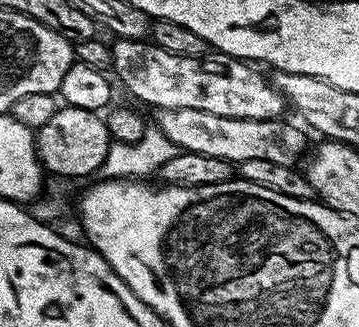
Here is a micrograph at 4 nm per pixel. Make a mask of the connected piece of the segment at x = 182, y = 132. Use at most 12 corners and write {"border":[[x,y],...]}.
{"border":[[162,108],[181,152],[233,165],[297,163],[308,140],[287,119],[222,118]]}

